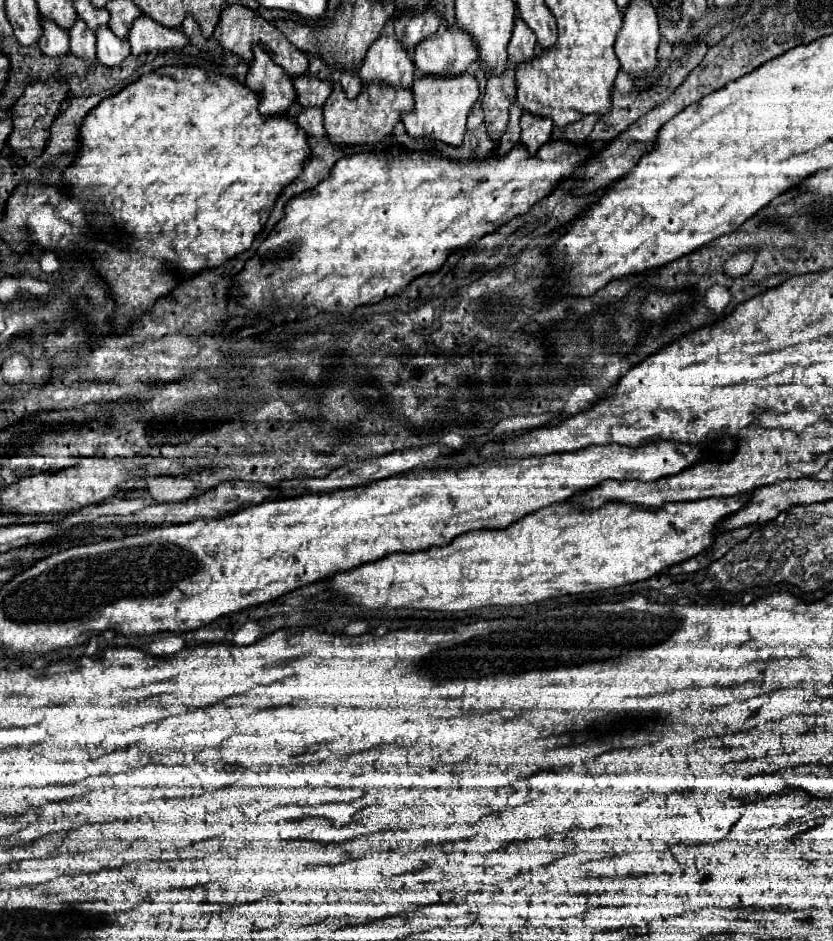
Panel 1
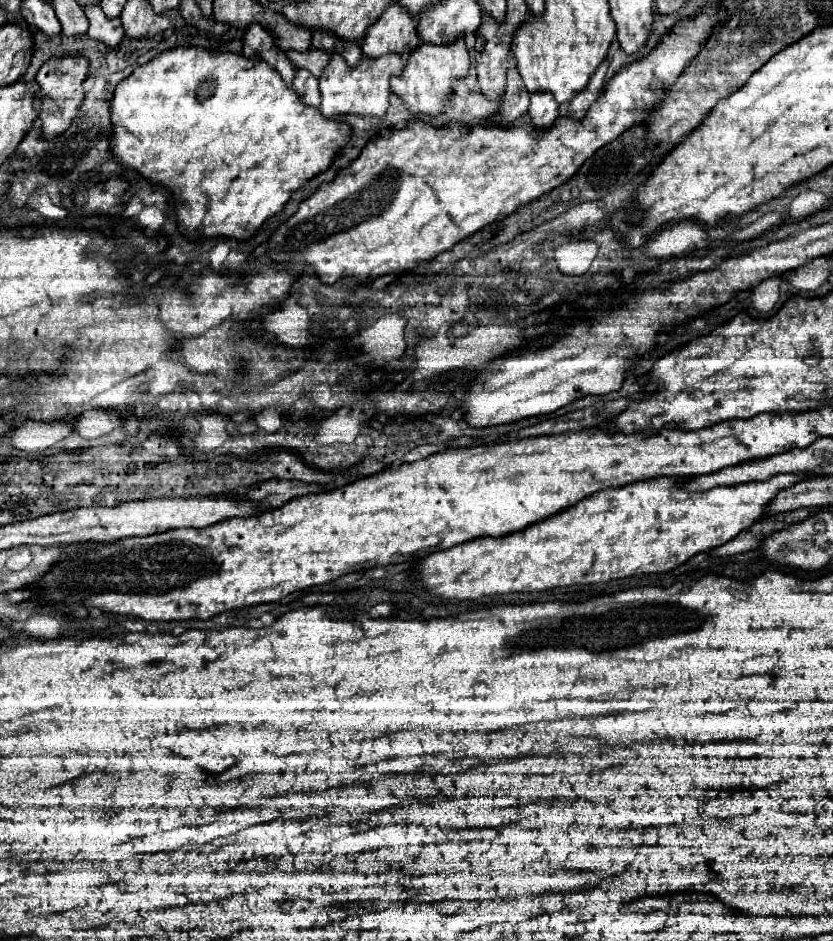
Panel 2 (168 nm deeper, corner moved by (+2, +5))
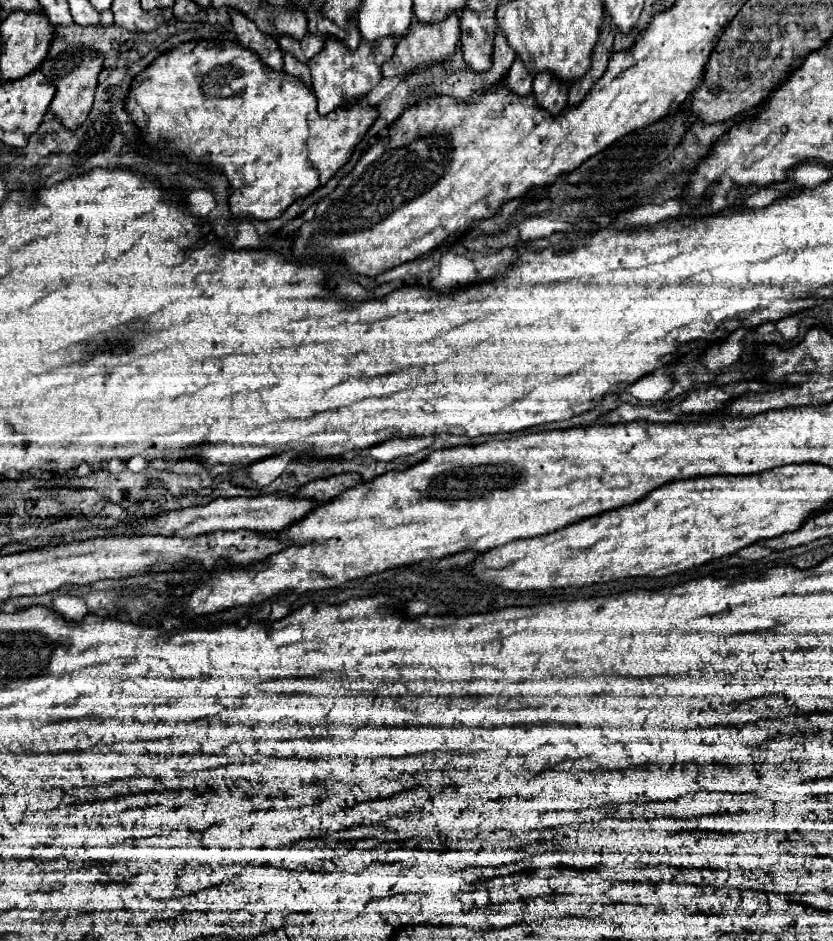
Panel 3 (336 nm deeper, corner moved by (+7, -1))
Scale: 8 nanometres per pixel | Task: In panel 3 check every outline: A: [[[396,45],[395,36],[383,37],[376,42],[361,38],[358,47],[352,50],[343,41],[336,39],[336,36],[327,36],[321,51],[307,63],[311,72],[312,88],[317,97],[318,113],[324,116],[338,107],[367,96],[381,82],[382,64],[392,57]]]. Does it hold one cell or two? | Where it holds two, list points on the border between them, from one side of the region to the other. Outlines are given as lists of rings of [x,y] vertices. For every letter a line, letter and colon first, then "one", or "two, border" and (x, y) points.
A: one

